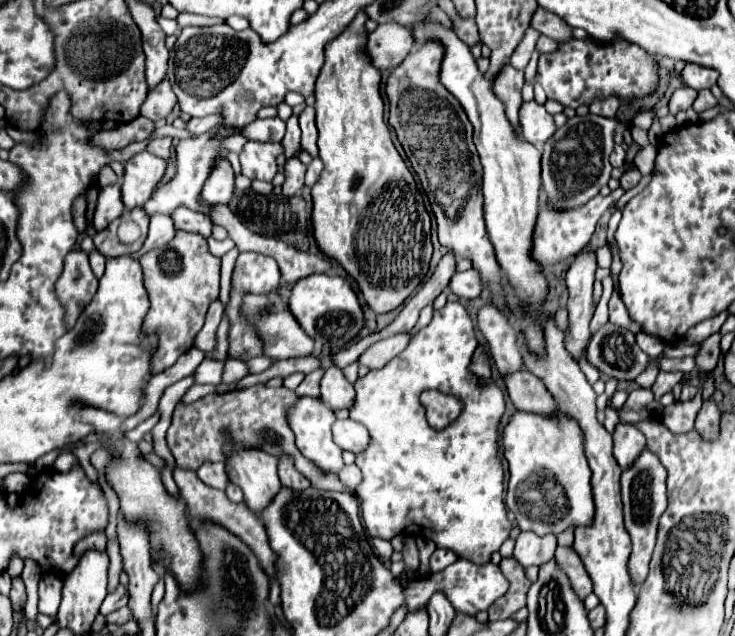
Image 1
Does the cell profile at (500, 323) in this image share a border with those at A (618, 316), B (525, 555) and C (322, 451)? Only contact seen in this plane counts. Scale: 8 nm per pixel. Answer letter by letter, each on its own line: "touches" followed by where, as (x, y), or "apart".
A: apart
B: apart
C: apart

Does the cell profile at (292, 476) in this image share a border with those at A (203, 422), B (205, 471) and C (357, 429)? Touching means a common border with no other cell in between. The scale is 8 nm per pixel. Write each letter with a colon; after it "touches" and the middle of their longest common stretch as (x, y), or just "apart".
A: touches (297, 468)
B: apart
C: apart

